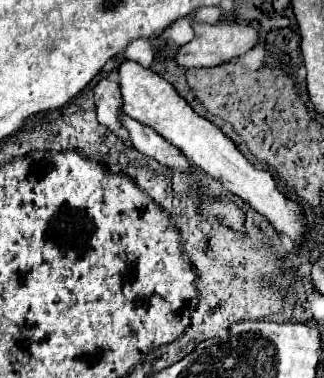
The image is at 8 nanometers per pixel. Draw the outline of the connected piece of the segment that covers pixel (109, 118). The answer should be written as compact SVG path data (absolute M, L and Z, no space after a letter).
M102 79L94 89L94 99L96 99L98 121L106 125L112 133L116 133L126 143L126 147L134 147L130 141L130 133L124 129L124 125L120 123L120 115L118 115L122 111L120 87L110 79Z

